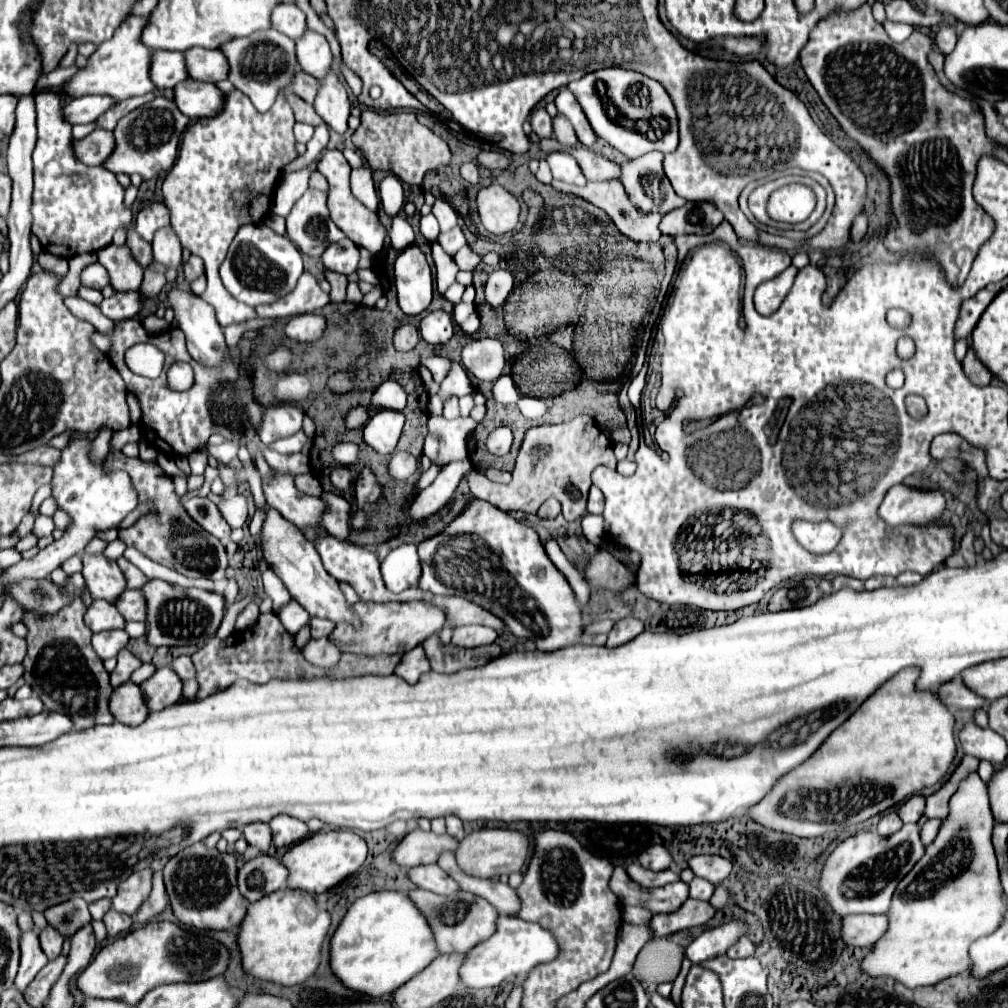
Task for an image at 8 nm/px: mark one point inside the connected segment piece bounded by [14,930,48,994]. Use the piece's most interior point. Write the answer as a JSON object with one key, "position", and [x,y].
{"position":[33,960]}

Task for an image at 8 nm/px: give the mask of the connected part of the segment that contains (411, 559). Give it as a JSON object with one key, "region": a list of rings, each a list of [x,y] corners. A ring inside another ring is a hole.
{"region":[[[402,544],[384,558],[382,576],[390,592],[404,592],[420,580],[420,558],[414,544]]]}

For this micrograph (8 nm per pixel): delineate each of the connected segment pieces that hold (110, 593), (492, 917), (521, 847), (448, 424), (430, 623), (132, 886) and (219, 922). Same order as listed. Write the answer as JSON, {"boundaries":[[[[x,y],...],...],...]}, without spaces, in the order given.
{"boundaries":[[[[102,554],[98,556],[82,556],[84,562],[84,580],[86,586],[90,588],[92,600],[108,600],[116,602],[116,596],[124,592],[126,588],[126,578],[120,572],[118,564],[114,560],[104,558]]],[[[412,888],[406,894],[416,904],[416,908],[424,912],[424,918],[428,920],[428,926],[432,928],[432,934],[436,936],[438,954],[464,954],[468,952],[468,948],[484,942],[496,930],[498,912],[496,908],[492,908],[492,904],[488,904],[480,896],[474,896],[470,892],[438,896],[428,890],[420,890],[420,888]]],[[[476,830],[470,832],[456,848],[456,862],[464,874],[476,878],[492,878],[500,874],[520,872],[528,860],[528,836],[516,830]]],[[[430,416],[424,454],[430,458],[432,464],[438,464],[440,470],[454,460],[464,460],[468,456],[468,435],[476,427],[477,423],[471,417],[446,420],[444,416]]],[[[360,600],[350,608],[358,614],[360,628],[352,628],[352,624],[336,624],[336,628],[328,634],[328,640],[332,640],[340,648],[340,652],[356,652],[360,656],[378,656],[378,654],[396,654],[396,652],[404,654],[414,646],[422,644],[430,634],[446,626],[446,616],[442,608],[426,602],[376,604],[376,602]]],[[[152,868],[134,872],[120,886],[118,894],[112,898],[112,910],[132,916],[140,904],[150,896],[152,890]]],[[[204,842],[184,848],[164,868],[164,884],[174,916],[198,930],[234,930],[246,916],[248,900],[238,892],[236,860],[230,852],[206,848]]]]}

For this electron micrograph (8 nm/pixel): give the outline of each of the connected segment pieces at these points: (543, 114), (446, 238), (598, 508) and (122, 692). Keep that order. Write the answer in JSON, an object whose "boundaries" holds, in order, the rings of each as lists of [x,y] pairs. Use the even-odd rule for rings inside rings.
{"boundaries":[[[[536,108],[530,116],[530,124],[532,130],[540,136],[540,138],[552,138],[552,118],[544,108]]],[[[454,226],[452,230],[440,234],[438,242],[440,242],[440,246],[444,248],[444,252],[450,254],[450,256],[454,256],[462,246],[466,246],[466,238],[464,238],[460,226]]],[[[592,486],[590,496],[588,496],[588,512],[602,514],[602,510],[604,510],[604,494],[596,486]]],[[[134,682],[120,684],[110,696],[110,712],[112,716],[128,726],[138,726],[146,720],[148,708],[140,688]]]]}

